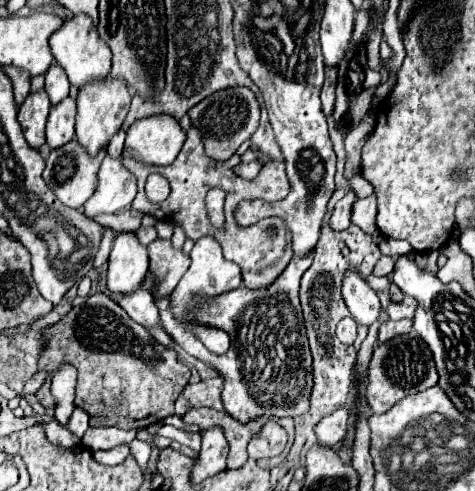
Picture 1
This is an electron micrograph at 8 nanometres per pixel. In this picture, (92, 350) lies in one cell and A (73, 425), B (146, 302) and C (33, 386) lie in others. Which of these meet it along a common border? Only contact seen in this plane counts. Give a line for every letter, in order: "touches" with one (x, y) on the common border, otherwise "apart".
A: touches (85, 413)
B: touches (124, 310)
C: touches (45, 370)

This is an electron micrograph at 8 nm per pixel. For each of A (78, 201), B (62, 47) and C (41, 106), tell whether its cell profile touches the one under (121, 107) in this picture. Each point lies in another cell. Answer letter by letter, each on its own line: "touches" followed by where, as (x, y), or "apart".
A: touches (86, 149)
B: touches (93, 79)
C: apart

